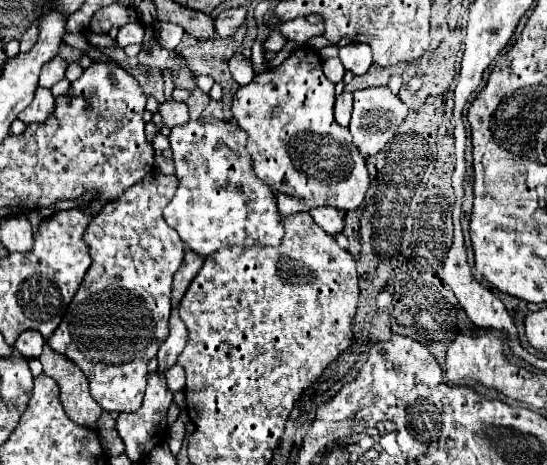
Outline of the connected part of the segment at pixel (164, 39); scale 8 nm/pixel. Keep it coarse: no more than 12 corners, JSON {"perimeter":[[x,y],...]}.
{"perimeter":[[156,22],[156,40],[176,50],[184,30],[170,22]]}

